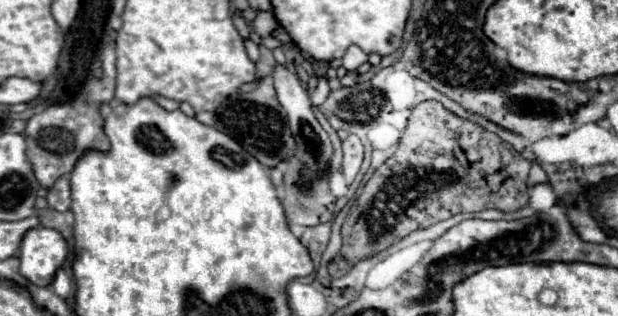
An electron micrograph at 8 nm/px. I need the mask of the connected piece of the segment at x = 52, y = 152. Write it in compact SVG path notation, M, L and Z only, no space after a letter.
M84 101L58 103L54 107L46 107L42 113L36 113L24 129L24 139L28 145L28 163L32 165L34 177L44 189L50 189L60 175L70 173L86 149L106 151L110 147L108 137L102 131L102 117L98 115L98 107Z

